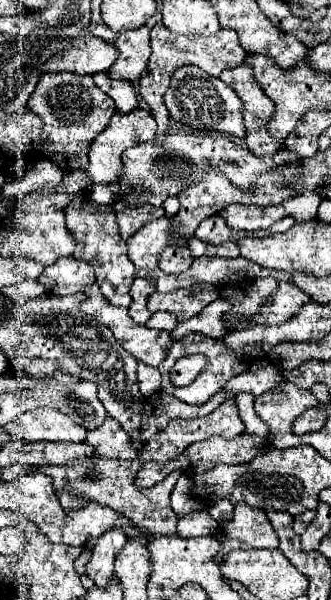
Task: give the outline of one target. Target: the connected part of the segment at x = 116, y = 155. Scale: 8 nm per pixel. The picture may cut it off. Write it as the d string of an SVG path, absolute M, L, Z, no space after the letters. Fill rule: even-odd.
M134 108L132 112L128 114L120 114L116 112L108 124L108 128L104 132L100 132L96 136L96 140L90 144L90 166L88 166L88 172L92 174L94 182L98 184L110 184L116 180L120 168L122 168L122 152L126 148L132 148L132 146L138 146L138 144L144 144L148 140L154 140L156 136L156 120L154 116L148 112L148 110L142 110L142 108Z

